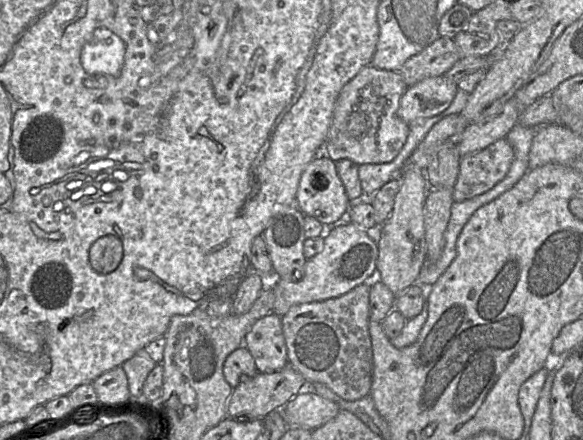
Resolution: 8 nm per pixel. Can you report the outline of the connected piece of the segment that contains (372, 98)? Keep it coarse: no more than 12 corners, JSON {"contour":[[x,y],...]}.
{"contour":[[366,65],[341,89],[325,156],[395,159],[409,124],[399,71]]}

